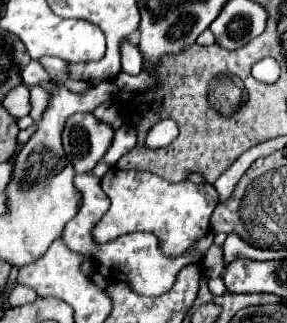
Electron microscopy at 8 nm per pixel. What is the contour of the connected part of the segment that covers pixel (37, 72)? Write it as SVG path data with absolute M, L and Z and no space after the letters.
M29 62L29 66L23 68L23 82L31 88L31 86L37 86L37 84L43 84L43 82L51 82L49 74L45 72L45 68L39 64L39 62Z

